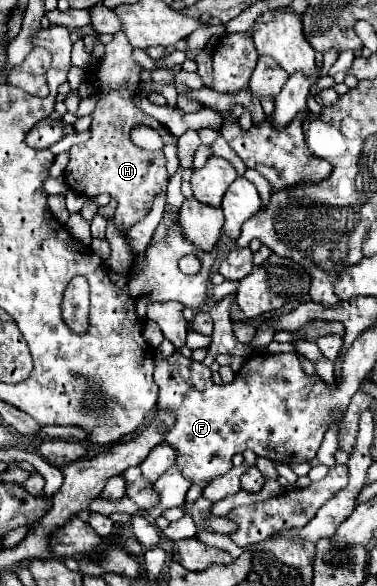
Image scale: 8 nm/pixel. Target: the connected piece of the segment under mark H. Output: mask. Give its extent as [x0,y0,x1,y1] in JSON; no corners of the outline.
[65,32,169,236]

